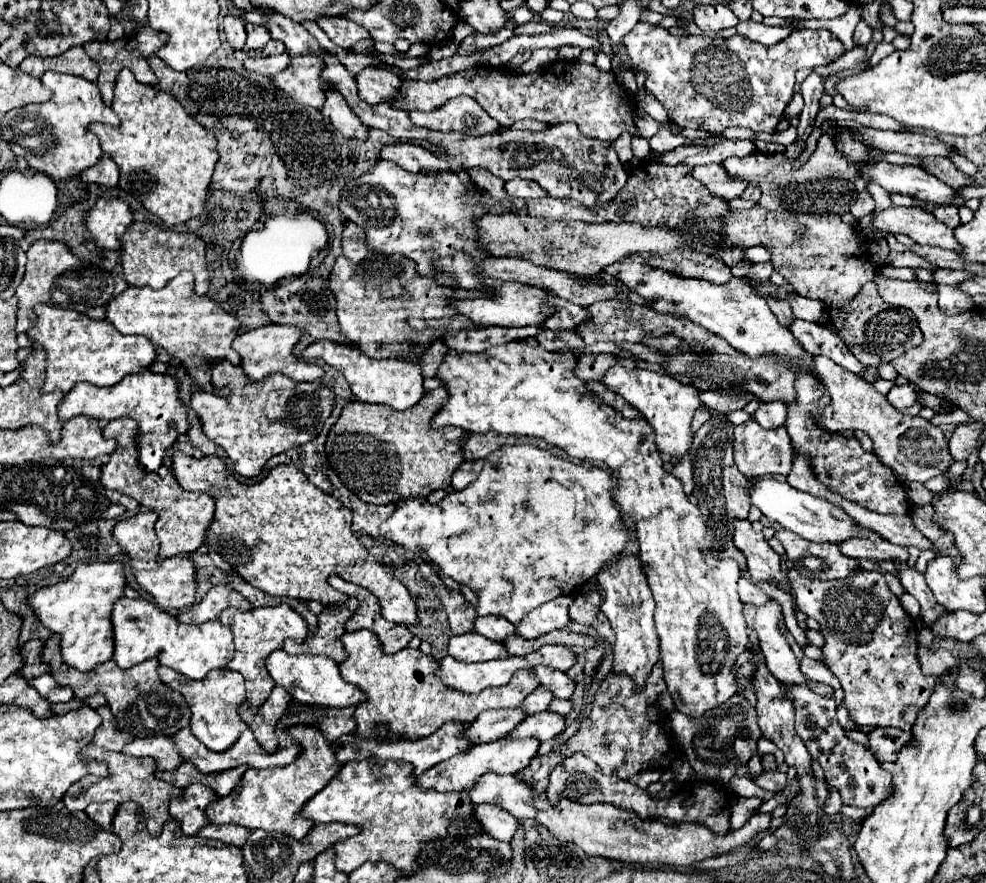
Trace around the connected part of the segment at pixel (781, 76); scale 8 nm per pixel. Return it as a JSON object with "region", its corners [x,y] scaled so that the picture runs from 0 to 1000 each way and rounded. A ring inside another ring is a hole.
{"region":[[[649,24],[639,37],[633,40],[631,49],[637,55],[641,76],[655,83],[653,101],[673,119],[680,135],[690,144],[714,144],[720,151],[732,151],[738,144],[759,144],[763,148],[783,151],[799,114],[803,112],[803,103],[807,96],[805,83],[811,78],[840,74],[858,60],[854,46],[840,33],[805,33],[797,44],[777,53],[748,37],[738,44],[712,40],[682,40],[677,33]]]}

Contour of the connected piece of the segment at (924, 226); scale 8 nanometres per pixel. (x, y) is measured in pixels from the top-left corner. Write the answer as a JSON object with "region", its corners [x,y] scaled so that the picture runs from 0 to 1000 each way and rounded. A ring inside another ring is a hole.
{"region":[[[903,232],[897,239],[884,239],[884,255],[899,264],[917,264],[933,277],[947,277],[955,282],[972,282],[968,262],[947,248],[945,241],[937,241],[931,234]]]}

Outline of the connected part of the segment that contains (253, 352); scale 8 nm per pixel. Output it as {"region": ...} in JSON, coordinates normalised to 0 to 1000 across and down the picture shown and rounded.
{"region":[[[268,368],[249,377],[243,377],[237,386],[235,386],[235,395],[243,400],[243,416],[247,418],[249,427],[258,434],[266,434],[270,431],[274,425],[278,422],[286,422],[298,431],[320,431],[329,425],[327,416],[316,413],[316,411],[308,411],[304,407],[300,407],[296,402],[296,393],[302,388],[304,384],[304,375],[300,370],[294,368]]]}

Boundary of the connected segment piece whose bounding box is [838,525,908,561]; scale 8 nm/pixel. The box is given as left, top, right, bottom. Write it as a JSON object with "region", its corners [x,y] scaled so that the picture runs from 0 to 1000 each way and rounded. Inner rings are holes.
{"region":[[[870,595],[870,604],[868,608],[862,608],[858,613],[850,615],[852,626],[860,629],[860,631],[874,631],[874,633],[913,633],[919,635],[921,633],[921,624],[913,617],[907,617],[899,610],[895,610],[890,604],[880,601],[876,597]]]}

